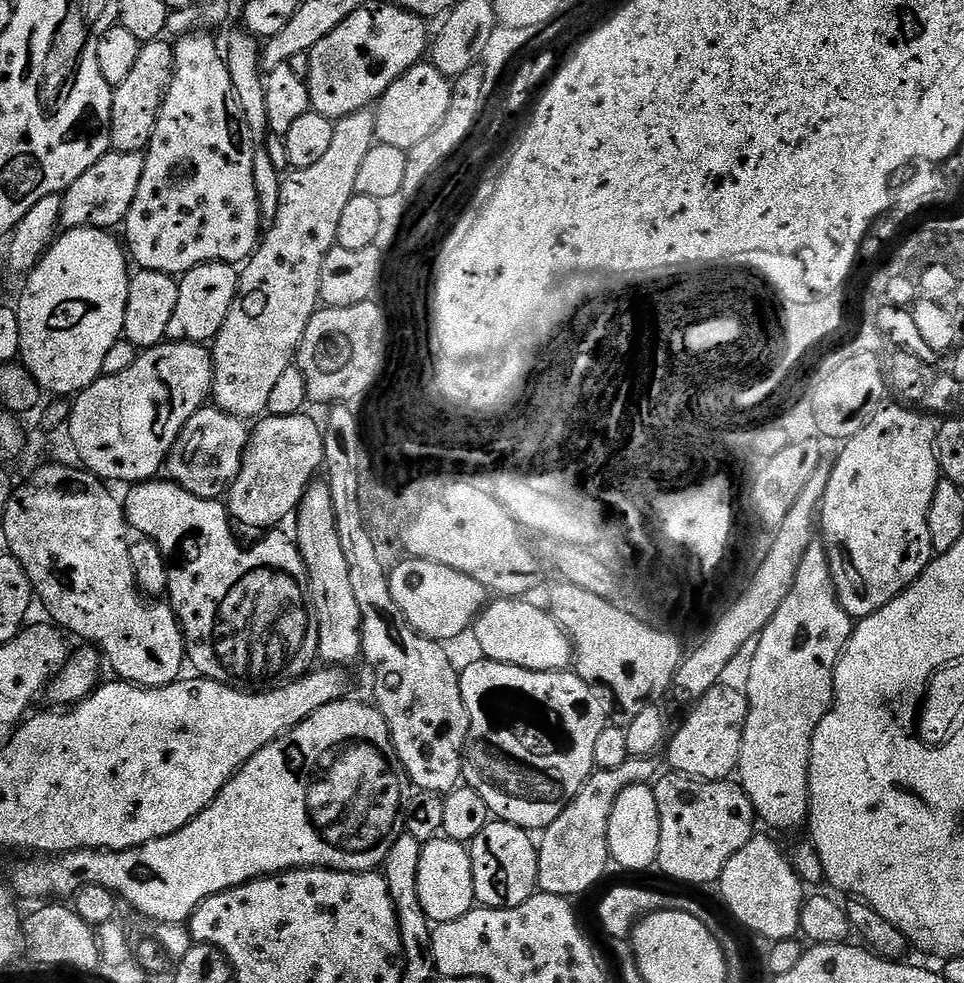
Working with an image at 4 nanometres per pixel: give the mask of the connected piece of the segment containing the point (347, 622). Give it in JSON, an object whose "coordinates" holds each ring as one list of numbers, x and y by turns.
{"coordinates":[[327,482,309,484,300,500,299,508,294,513,295,520,294,539,308,571,308,594,312,597,312,610,316,617,316,655,325,665,349,666,348,664,359,661,362,656,362,614,358,610,358,601,354,599,346,554,342,554,339,545,334,501]]}

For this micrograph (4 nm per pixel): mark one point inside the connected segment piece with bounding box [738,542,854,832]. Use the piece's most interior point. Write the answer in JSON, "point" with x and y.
{"point":[790,682]}

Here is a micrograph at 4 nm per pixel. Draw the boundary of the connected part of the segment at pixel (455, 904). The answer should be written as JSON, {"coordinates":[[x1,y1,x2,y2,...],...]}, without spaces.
{"coordinates":[[437,838,424,845,422,858,418,862,418,902,422,902,422,910,433,925,454,922,454,918,462,918,462,914,472,911,476,904,474,870,472,853,465,845,447,838]]}

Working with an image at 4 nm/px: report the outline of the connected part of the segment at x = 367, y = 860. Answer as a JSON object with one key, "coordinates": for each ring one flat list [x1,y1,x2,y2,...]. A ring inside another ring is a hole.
{"coordinates":[[345,698,343,700,335,700,334,702,330,702,326,706,322,706,322,710,314,710,314,714,310,714,310,718,306,718,302,722,298,722,298,726,294,726,289,732,283,732,281,736,276,739,274,742,270,742,266,746,262,746,262,750,258,750,258,754,254,754,254,758,250,758,247,760,243,766,236,772,235,776,229,780,228,784,225,788,219,792,214,798,214,802,210,802,210,806,206,806,206,810,202,810,193,818,193,820,187,824,186,826,182,826,182,830,178,830,174,834,170,834,166,838,158,838,157,840,151,840,150,842,146,842,141,848,128,848,124,852,105,852,98,848,79,848,78,850,74,850,73,852,62,852,56,855,52,854,36,854,31,858,24,858,28,860,20,860,16,865,12,868,12,880,10,879,10,887,15,893,17,897,23,898,25,896,28,900,40,900,43,901,45,898,64,898,60,896,65,896,65,898,71,898,76,895,76,892,82,886,106,886,111,892,116,893,117,897,121,901,124,900,129,904,130,907,133,908,136,912,141,912,144,916,149,916,150,919,154,920,157,925,159,924,181,924,183,925,185,922,192,919,192,915,194,914,194,910,196,909,202,901,206,898,210,898,214,894,222,894,226,890,230,890,231,888,237,888,238,886,242,886,243,884,249,884,251,880,258,880,261,876,277,876,280,872,289,872,292,868,333,868,334,870,338,870,339,872,371,872,373,870,379,869,381,865,384,863,384,859,386,858,386,854,390,854,390,850,376,850,378,848,378,838,380,838,380,834,382,834,382,830,390,824,392,821,392,816,394,816,394,812,402,812,402,809,406,803,406,798,398,798,398,796,406,796,406,774,398,774,398,769,401,768,400,764,384,764,384,762,392,762,392,756,394,755,394,760,400,760,398,758,398,754,394,750,394,742,392,741,392,735,390,734,388,727,386,726,386,718,382,718,382,714,380,713,379,708,373,706,371,703,363,704,360,700,352,700,353,698],[326,826,334,826,336,830,334,830,334,834,336,832,340,832,340,834,344,834,346,838,348,838,348,846,344,846,344,850,340,850,340,848,332,848,330,844,326,844,320,836,318,836,318,832,316,830,320,830,320,828,324,828,326,830]]}

